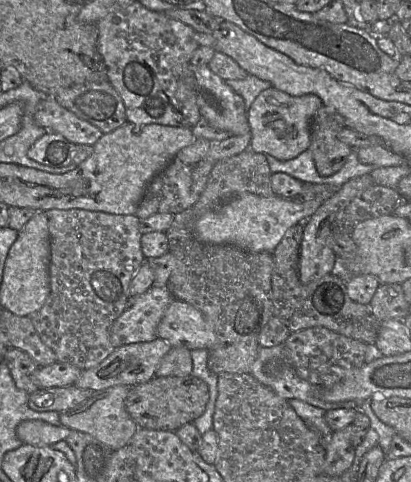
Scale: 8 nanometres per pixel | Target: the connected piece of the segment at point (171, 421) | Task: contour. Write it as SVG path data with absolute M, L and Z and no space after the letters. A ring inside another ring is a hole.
M154 377L151 380L130 387L125 408L139 428L175 432L181 426L193 422L203 415L209 401L209 389L201 379L186 377Z

